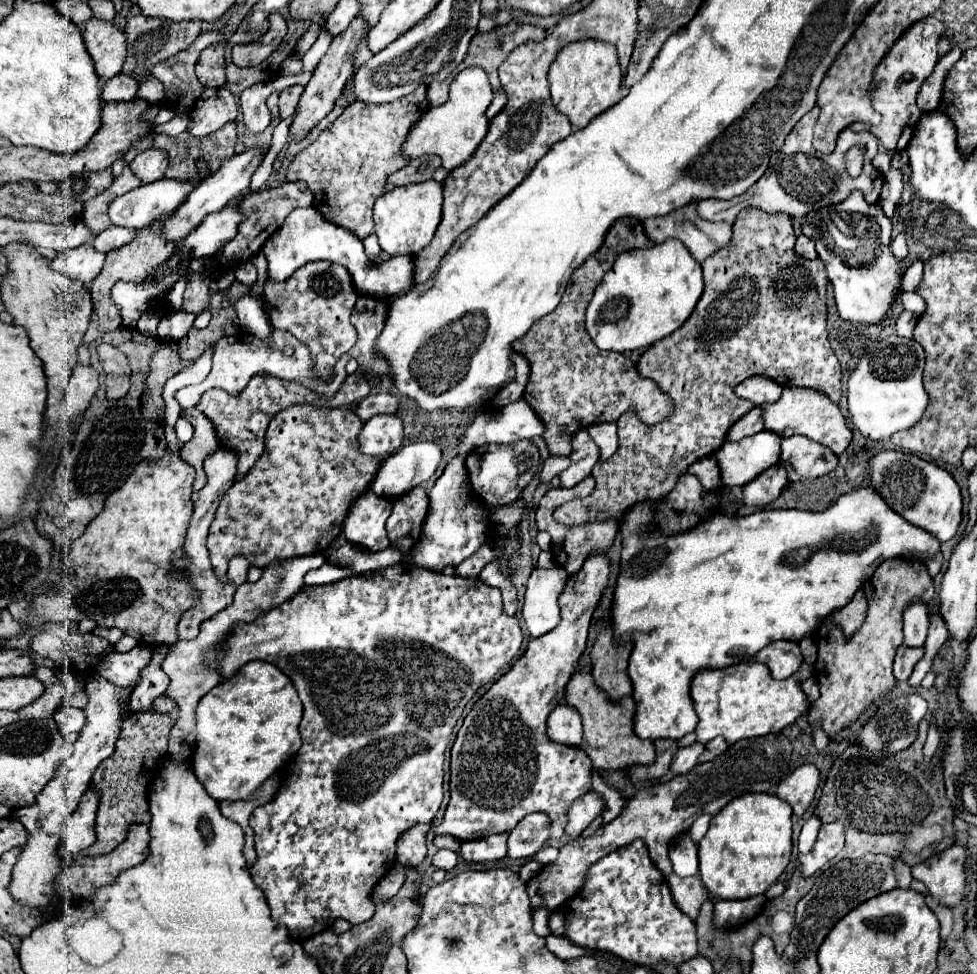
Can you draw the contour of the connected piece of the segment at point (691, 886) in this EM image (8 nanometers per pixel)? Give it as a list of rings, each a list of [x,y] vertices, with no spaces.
[[[672,873],[672,877],[666,877],[666,881],[668,881],[668,887],[670,887],[672,895],[674,895],[676,905],[678,905],[688,917],[696,919],[700,905],[702,905],[706,899],[710,899],[710,895],[708,895],[708,891],[704,889],[700,877],[698,877],[698,875],[694,875],[694,877],[678,877],[676,873]]]

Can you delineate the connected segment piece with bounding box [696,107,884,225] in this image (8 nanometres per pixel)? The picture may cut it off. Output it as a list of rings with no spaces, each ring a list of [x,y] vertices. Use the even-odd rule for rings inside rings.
[[[814,107],[810,113],[806,113],[796,127],[790,131],[790,135],[786,137],[784,145],[780,151],[776,151],[772,155],[772,161],[776,161],[774,167],[770,167],[764,177],[760,177],[760,181],[756,185],[752,185],[744,195],[738,195],[734,199],[728,201],[720,201],[720,199],[704,199],[696,203],[696,213],[706,219],[706,221],[726,221],[728,225],[734,225],[738,213],[748,207],[760,207],[768,213],[774,211],[782,211],[788,213],[790,217],[806,217],[812,211],[818,211],[822,207],[832,207],[840,201],[844,201],[852,191],[862,191],[868,203],[876,203],[880,197],[880,189],[884,185],[884,175],[878,173],[870,161],[878,151],[878,141],[870,131],[862,131],[856,133],[850,127],[844,129],[838,137],[836,143],[836,151],[832,155],[824,155],[824,153],[816,153],[816,149],[812,147],[812,127],[818,119],[818,107]],[[852,145],[864,145],[866,153],[864,153],[864,167],[862,173],[858,177],[850,177],[844,165],[844,155]]]

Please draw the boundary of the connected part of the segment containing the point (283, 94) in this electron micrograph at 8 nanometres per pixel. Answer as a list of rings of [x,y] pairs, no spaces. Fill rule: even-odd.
[[[292,85],[284,91],[280,91],[280,101],[278,101],[278,107],[280,107],[280,117],[290,117],[296,107],[298,107],[298,101],[300,101],[300,95],[302,95],[304,87],[302,85]]]

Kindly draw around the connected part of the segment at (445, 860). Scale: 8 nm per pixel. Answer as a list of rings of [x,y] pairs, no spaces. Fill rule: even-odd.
[[[440,849],[440,851],[434,855],[432,863],[434,863],[434,867],[438,867],[438,869],[450,871],[450,869],[458,863],[458,853],[456,853],[456,851],[450,851],[450,849]]]

